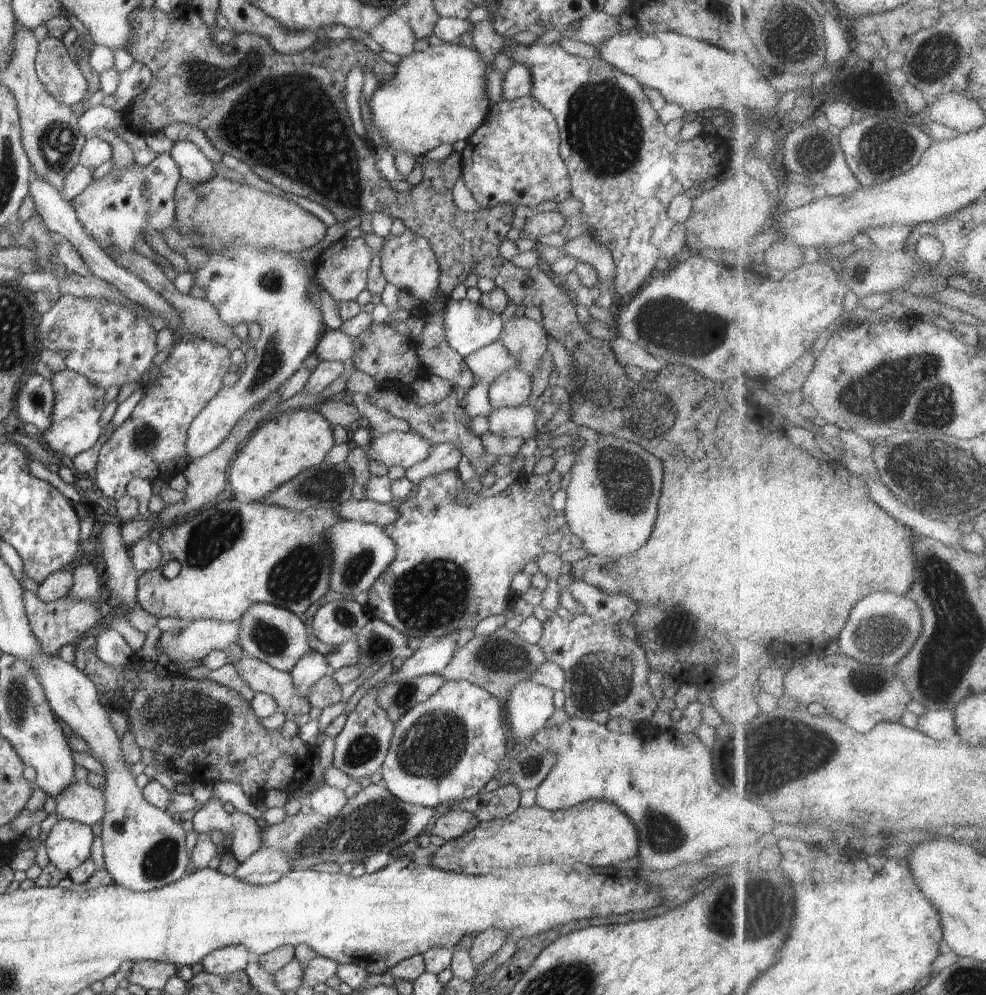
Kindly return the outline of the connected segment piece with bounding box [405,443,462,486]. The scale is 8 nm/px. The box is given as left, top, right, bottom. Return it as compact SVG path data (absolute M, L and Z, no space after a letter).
M440 443L430 448L428 458L413 464L405 470L405 476L413 486L418 486L422 480L440 474L440 472L450 472L455 470L460 464L462 452L452 446L452 444Z

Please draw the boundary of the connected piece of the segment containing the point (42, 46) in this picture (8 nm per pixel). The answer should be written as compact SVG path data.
M46 37L38 43L35 68L40 82L60 104L72 106L87 94L86 77L57 37Z

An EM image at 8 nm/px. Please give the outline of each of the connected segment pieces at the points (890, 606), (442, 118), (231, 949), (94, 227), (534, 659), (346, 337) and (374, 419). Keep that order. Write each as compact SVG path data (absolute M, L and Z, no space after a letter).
M878 591L857 603L840 638L840 651L868 666L895 668L912 650L924 632L922 606L906 596Z
M433 41L424 51L414 51L396 64L396 73L392 82L379 84L374 90L368 107L372 114L372 122L380 130L380 134L388 140L388 146L406 154L425 156L440 144L466 142L473 132L484 122L489 108L488 84L486 72L490 70L490 62L477 50L466 48L462 44L450 44Z
M230 945L213 950L200 964L207 973L228 976L234 972L244 971L253 959L253 954L245 946Z
M164 152L147 165L135 162L126 169L112 169L101 178L92 178L92 182L71 203L80 226L106 254L112 256L114 248L118 248L118 252L138 252L135 245L139 240L146 242L146 236L152 231L162 235L174 224L176 186L180 179L178 165L169 152Z
M501 626L490 635L474 635L454 654L440 676L447 681L466 681L485 688L488 694L499 698L505 704L512 692L512 686L529 680L532 672L538 670L546 661L546 654L538 648L537 644L528 644L514 630Z
M327 328L314 348L319 361L340 361L349 364L354 358L353 336L338 329Z
M353 394L354 404L358 408L358 412L368 419L372 430L376 432L376 436L390 432L390 431L400 431L408 432L411 430L410 424L408 424L404 419L396 418L380 408L376 408L374 404L370 404L366 400L366 396L363 394Z

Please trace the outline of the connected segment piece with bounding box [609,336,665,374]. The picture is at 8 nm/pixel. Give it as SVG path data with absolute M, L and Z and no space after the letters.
M618 336L609 344L610 350L614 352L614 356L618 360L618 364L624 368L626 366L636 366L636 368L641 368L644 373L656 372L657 374L660 374L664 370L664 360L650 356L638 344L632 344L632 342L628 342L628 340L624 340L624 338Z

